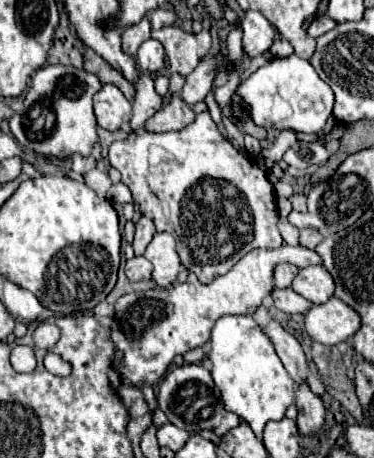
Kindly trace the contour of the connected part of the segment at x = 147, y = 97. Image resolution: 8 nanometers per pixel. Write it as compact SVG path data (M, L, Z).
M141 72L135 88L137 88L137 96L133 100L131 128L141 130L147 118L151 118L157 110L161 110L163 102L161 102L161 96L153 88L153 76L149 72Z

